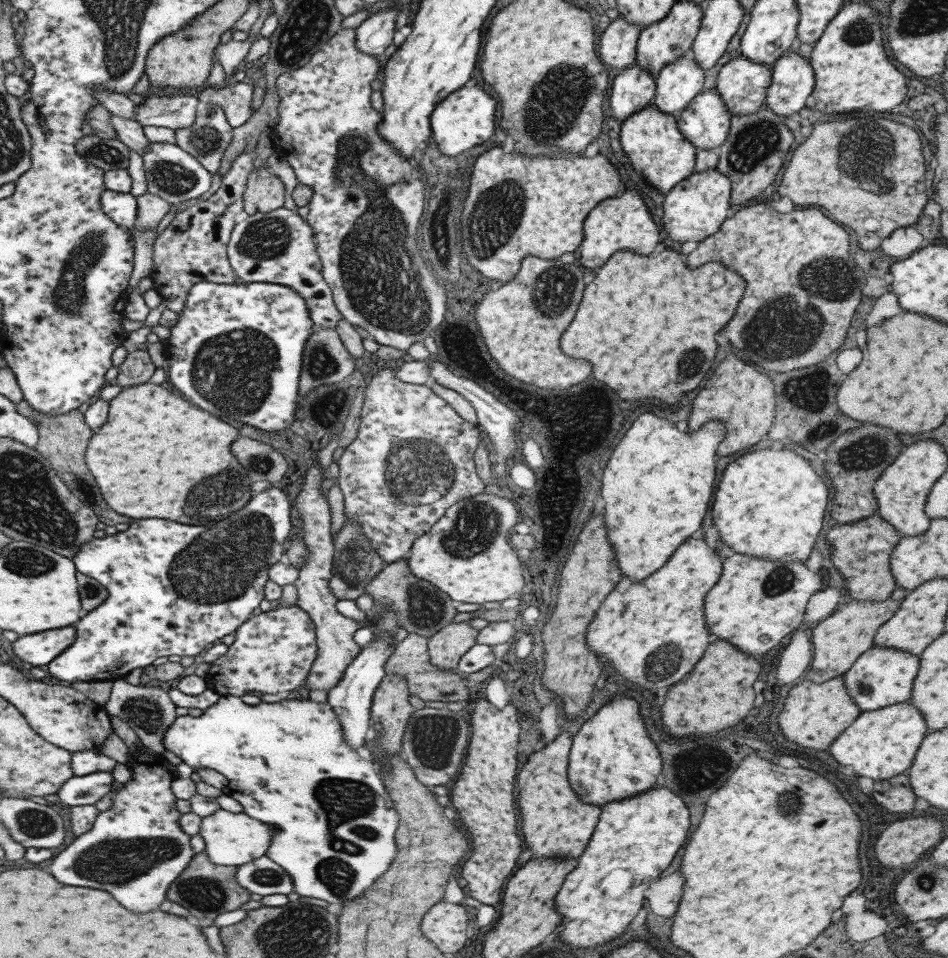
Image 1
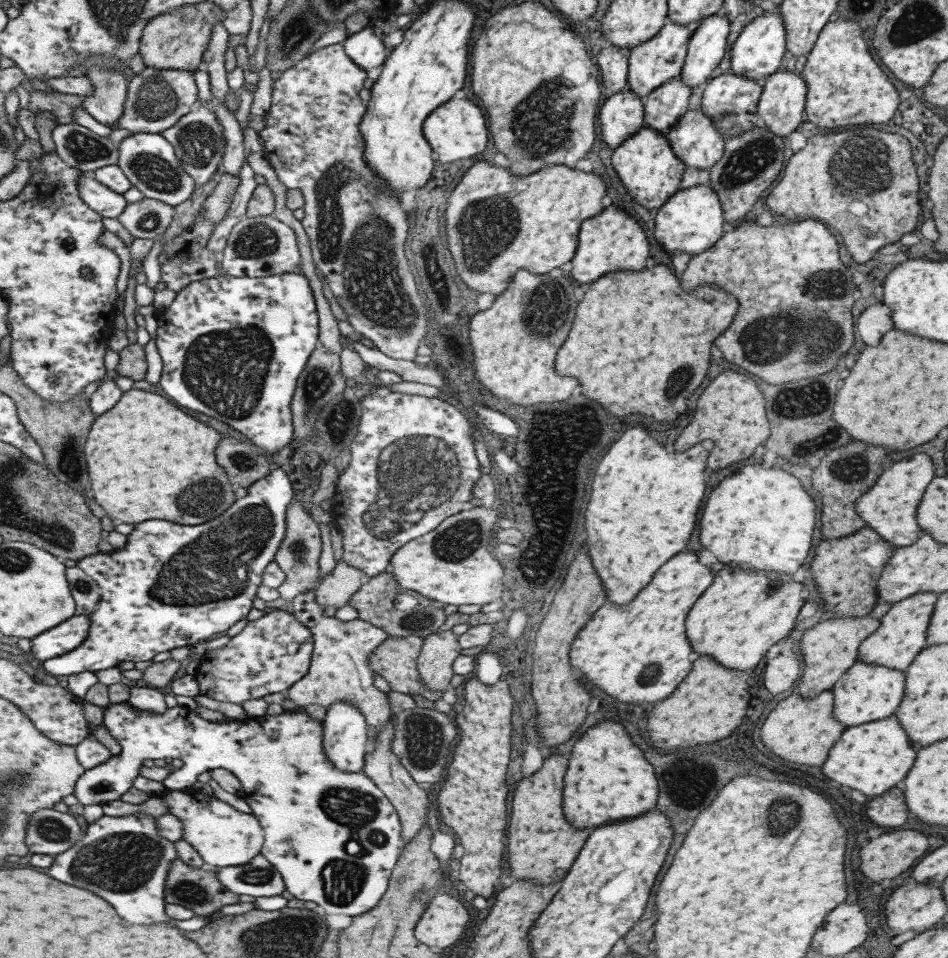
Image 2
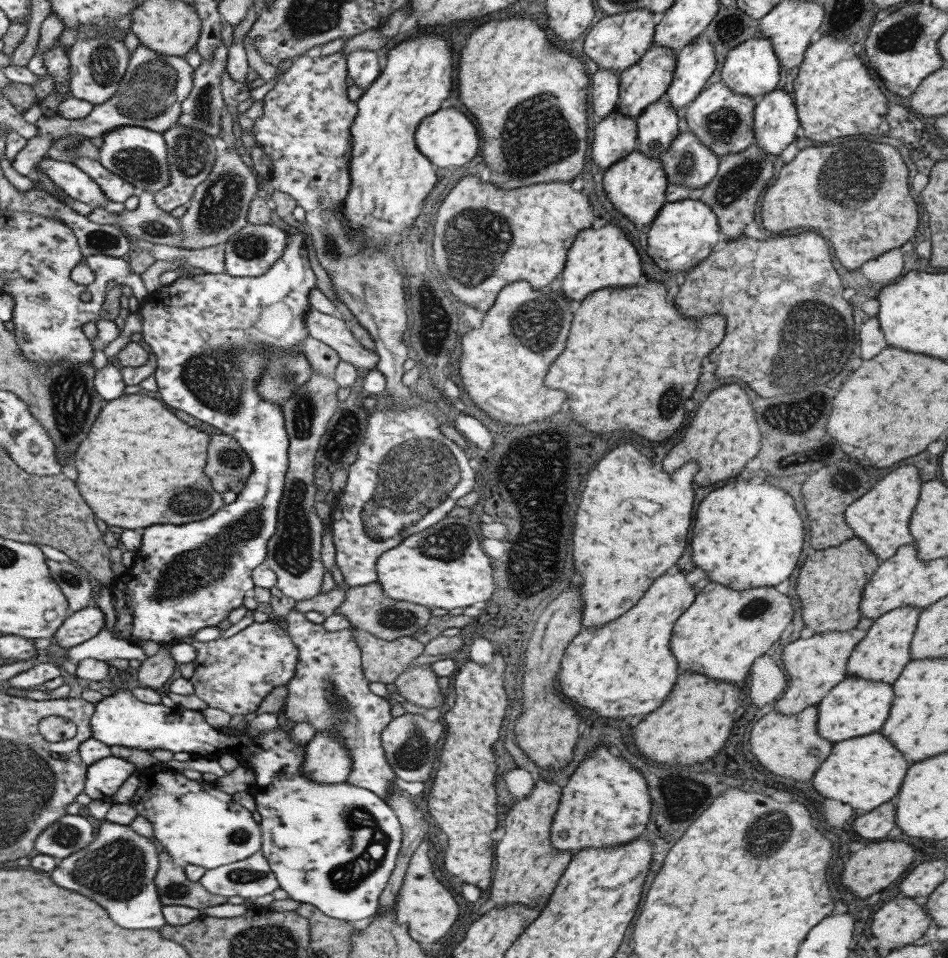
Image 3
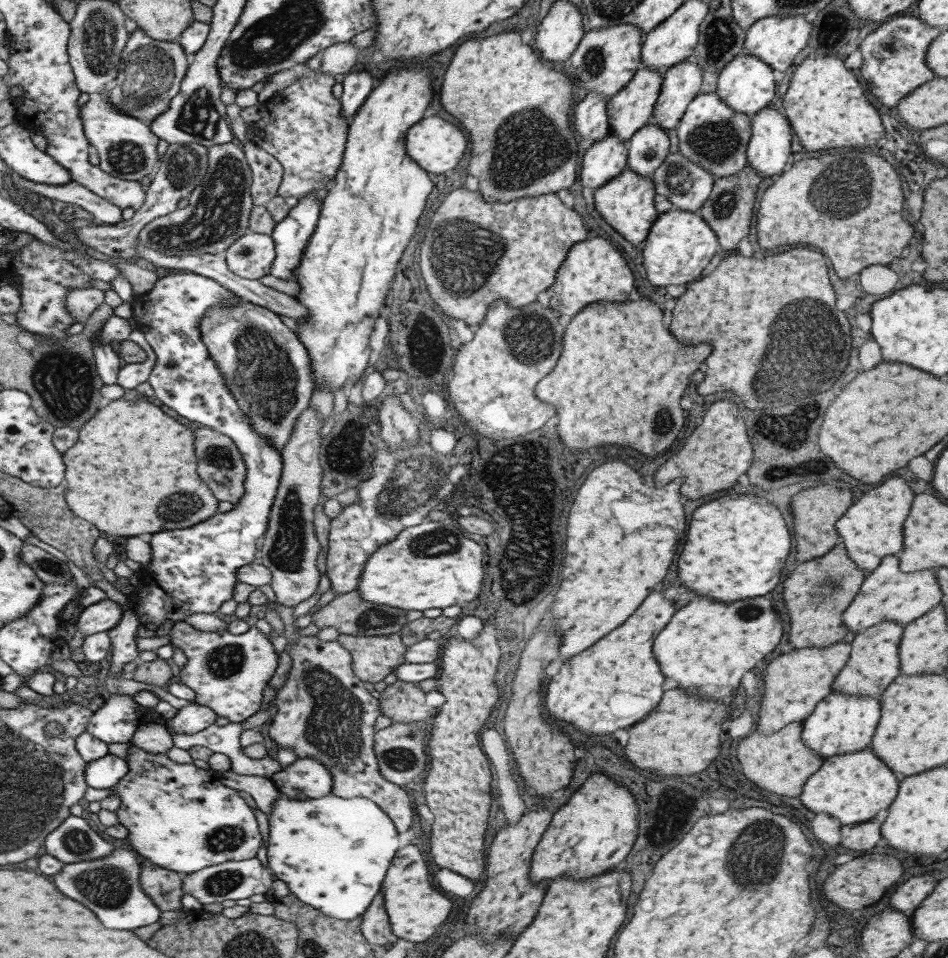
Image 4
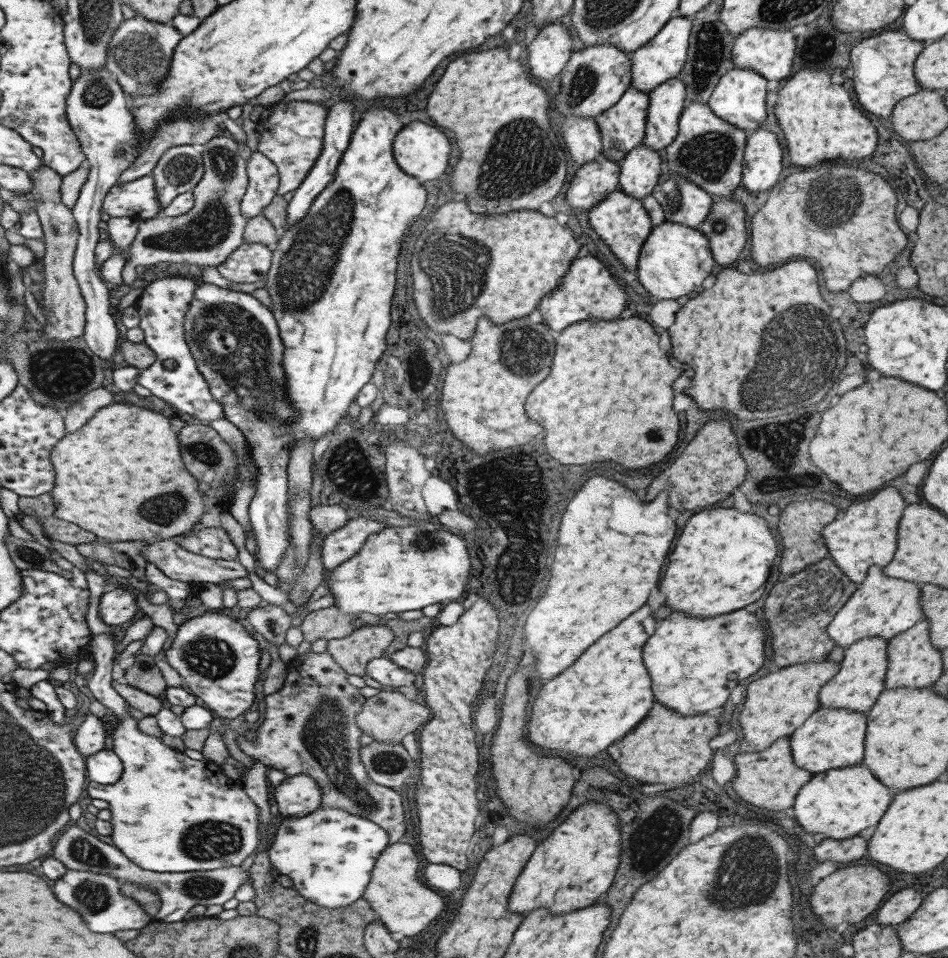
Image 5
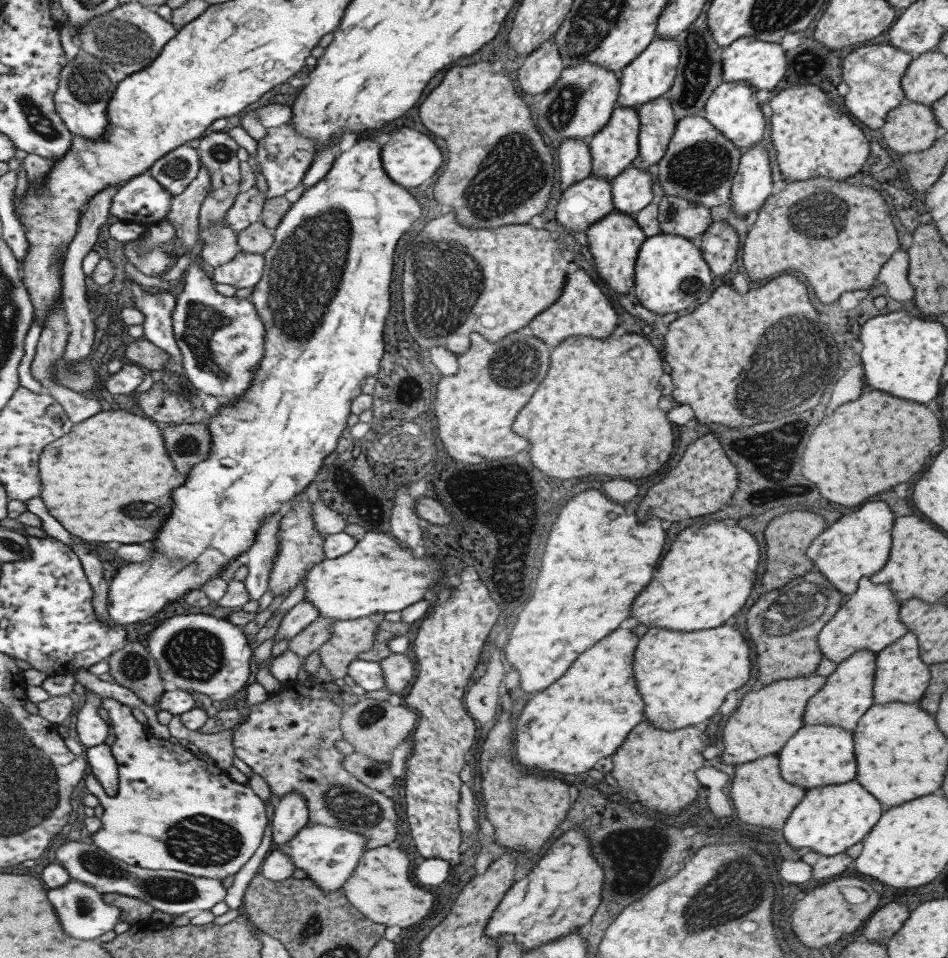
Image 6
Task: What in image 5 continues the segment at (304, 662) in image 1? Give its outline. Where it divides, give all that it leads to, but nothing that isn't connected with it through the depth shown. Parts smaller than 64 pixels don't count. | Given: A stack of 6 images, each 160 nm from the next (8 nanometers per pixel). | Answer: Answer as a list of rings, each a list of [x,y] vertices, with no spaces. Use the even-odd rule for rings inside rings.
[[[211,612],[191,617],[177,626],[176,635],[169,642],[169,646],[163,650],[163,656],[165,663],[175,670],[192,690],[198,703],[223,720],[237,718],[240,714],[245,714],[245,710],[251,706],[253,688],[261,673],[259,670],[260,647],[261,640],[249,635],[233,615]]]

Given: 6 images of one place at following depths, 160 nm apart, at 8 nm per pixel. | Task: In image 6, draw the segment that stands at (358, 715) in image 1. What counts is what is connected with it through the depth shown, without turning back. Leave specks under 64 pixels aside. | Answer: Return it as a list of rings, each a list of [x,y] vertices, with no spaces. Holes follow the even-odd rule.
[[[290,792],[278,799],[271,820],[271,840],[275,846],[289,842],[304,826],[308,817],[305,799]]]

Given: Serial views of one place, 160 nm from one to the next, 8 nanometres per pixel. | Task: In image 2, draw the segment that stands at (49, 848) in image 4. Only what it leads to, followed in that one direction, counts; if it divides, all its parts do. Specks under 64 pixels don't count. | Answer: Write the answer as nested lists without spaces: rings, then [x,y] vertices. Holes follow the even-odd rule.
[[[40,808],[28,816],[25,844],[31,854],[55,855],[77,842],[81,826],[67,813]]]

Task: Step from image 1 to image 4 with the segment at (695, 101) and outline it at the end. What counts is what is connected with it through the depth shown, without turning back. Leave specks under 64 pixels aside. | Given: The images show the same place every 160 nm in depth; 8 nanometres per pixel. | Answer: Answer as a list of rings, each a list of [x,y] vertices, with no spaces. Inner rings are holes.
[[[678,151],[667,155],[664,162],[652,172],[650,178],[653,181],[655,192],[664,196],[673,209],[678,208],[687,212],[695,212],[702,207],[702,204],[709,196],[714,182],[712,174],[703,170],[698,164],[689,162]]]

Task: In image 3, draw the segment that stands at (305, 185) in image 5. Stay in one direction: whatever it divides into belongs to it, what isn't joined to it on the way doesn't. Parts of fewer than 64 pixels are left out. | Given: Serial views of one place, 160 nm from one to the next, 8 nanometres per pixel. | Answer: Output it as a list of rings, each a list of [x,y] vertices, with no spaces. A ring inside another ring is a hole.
[[[352,50],[346,55],[346,75],[353,80],[353,86],[364,91],[379,73],[375,51]],[[298,229],[295,230],[295,234],[285,233],[286,243],[283,247],[281,256],[277,258],[261,276],[229,276],[225,272],[221,274],[193,274],[190,277],[178,276],[171,284],[161,285],[156,292],[147,293],[142,301],[138,304],[133,304],[134,307],[138,307],[138,310],[140,310],[141,328],[139,331],[142,339],[149,345],[151,352],[156,358],[156,367],[153,371],[153,376],[155,378],[155,383],[157,383],[157,391],[159,392],[161,403],[167,404],[167,406],[171,406],[171,408],[175,408],[175,410],[181,410],[181,412],[189,414],[189,416],[220,430],[222,433],[232,436],[237,444],[239,444],[239,447],[241,447],[241,451],[245,452],[245,455],[249,457],[252,471],[246,478],[242,489],[236,494],[235,500],[228,505],[224,504],[219,510],[216,510],[212,516],[205,518],[205,520],[175,526],[173,526],[173,524],[153,524],[153,526],[141,530],[142,537],[140,545],[135,552],[132,565],[125,573],[114,580],[112,586],[109,588],[111,596],[113,597],[113,606],[115,607],[117,618],[112,628],[112,635],[116,639],[129,641],[136,645],[139,645],[138,642],[141,642],[141,640],[152,640],[158,644],[170,647],[180,642],[181,638],[193,635],[200,628],[219,624],[221,620],[226,618],[227,613],[231,609],[241,605],[241,601],[245,593],[247,593],[247,590],[251,590],[254,587],[250,574],[253,568],[259,566],[265,558],[267,539],[275,532],[275,526],[277,526],[277,507],[281,500],[285,473],[288,467],[288,436],[285,432],[285,419],[283,419],[281,405],[263,401],[263,399],[259,397],[259,393],[257,393],[257,382],[261,380],[260,376],[266,364],[270,363],[273,355],[276,355],[277,349],[280,351],[287,351],[290,355],[302,354],[301,341],[305,337],[309,337],[304,325],[304,314],[306,310],[311,307],[309,303],[307,303],[307,293],[316,286],[315,276],[309,268],[309,261],[307,261],[305,247],[303,246],[305,234]]]

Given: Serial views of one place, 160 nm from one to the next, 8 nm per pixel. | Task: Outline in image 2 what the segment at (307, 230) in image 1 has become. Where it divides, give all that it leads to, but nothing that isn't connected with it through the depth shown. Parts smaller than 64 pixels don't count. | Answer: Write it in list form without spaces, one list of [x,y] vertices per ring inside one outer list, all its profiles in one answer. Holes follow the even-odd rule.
[[[271,215],[253,218],[243,216],[234,224],[228,234],[226,245],[219,254],[219,264],[225,270],[225,274],[234,277],[259,278],[284,272],[303,275],[293,229],[275,220]]]

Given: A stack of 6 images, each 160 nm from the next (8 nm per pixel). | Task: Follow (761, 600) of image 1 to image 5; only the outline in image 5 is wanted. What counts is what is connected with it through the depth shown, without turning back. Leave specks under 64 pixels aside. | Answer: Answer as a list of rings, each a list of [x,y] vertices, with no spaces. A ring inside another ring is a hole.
[[[753,607],[709,618],[681,614],[673,610],[667,618],[658,621],[640,655],[651,678],[655,702],[677,710],[681,716],[695,716],[723,706],[731,688],[761,668],[767,632],[759,624]]]

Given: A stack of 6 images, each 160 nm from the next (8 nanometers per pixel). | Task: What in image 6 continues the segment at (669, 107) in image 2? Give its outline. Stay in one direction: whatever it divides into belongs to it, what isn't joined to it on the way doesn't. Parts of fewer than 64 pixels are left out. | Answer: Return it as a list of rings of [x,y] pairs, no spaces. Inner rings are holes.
[[[632,163],[610,180],[612,208],[635,216],[653,198],[651,178],[645,168],[635,168]]]

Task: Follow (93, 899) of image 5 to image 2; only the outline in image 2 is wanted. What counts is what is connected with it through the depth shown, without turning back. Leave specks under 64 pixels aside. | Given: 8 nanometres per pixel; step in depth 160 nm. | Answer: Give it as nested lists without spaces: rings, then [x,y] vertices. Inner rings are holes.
[[[143,812],[117,817],[102,814],[87,825],[85,834],[65,852],[55,855],[32,854],[29,864],[47,868],[47,874],[63,884],[71,884],[97,894],[113,908],[117,904],[117,916],[129,924],[166,922],[185,931],[199,930],[209,923],[209,917],[194,914],[189,920],[177,921],[163,914],[167,870],[171,862],[179,858],[175,854],[173,842],[159,836],[154,818],[155,816]]]

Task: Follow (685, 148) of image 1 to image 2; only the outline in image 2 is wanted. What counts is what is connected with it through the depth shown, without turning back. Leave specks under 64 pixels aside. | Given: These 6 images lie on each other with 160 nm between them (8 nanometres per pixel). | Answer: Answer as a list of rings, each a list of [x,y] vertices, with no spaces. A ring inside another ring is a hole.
[[[646,125],[624,140],[611,152],[611,166],[621,186],[639,206],[658,209],[672,194],[678,191],[685,164],[679,160],[669,146],[666,135]]]

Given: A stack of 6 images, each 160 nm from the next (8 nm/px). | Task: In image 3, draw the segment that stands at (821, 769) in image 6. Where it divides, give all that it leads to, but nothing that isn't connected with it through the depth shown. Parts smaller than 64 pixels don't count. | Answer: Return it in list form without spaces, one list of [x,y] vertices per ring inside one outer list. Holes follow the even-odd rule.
[[[847,676],[839,684],[831,687],[829,692],[816,704],[817,734],[835,743],[854,736],[865,736],[878,732],[887,718],[892,698],[893,691],[890,684]]]

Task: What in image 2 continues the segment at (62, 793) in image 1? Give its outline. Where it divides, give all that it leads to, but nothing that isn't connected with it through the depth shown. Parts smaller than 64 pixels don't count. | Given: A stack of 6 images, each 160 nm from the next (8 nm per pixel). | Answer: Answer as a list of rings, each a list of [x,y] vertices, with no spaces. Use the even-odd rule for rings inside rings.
[[[125,702],[119,703],[107,703],[102,709],[103,726],[108,730],[109,736],[112,736],[117,744],[120,744],[121,750],[117,755],[111,755],[105,762],[97,764],[97,766],[88,768],[81,773],[81,776],[75,781],[73,796],[82,805],[101,805],[106,802],[117,800],[121,794],[127,792],[127,788],[132,786],[133,779],[139,774],[139,767],[142,766],[141,762],[150,758],[172,758],[179,759],[181,766],[178,766],[173,772],[168,774],[160,783],[167,790],[190,790],[192,784],[196,781],[196,777],[201,772],[210,771],[214,768],[227,769],[233,776],[237,777],[240,782],[239,796],[243,797],[249,808],[252,810],[252,815],[256,817],[257,822],[263,829],[263,842],[260,850],[260,854],[265,857],[268,864],[271,864],[277,873],[279,873],[281,880],[287,891],[293,898],[297,900],[305,900],[305,902],[315,902],[317,906],[321,906],[321,910],[325,914],[345,914],[345,916],[357,916],[361,912],[367,912],[371,910],[381,894],[385,892],[385,886],[387,886],[387,880],[389,880],[389,872],[393,870],[395,862],[397,862],[397,856],[401,852],[401,840],[399,840],[399,819],[395,809],[391,806],[391,803],[384,797],[384,794],[369,780],[367,777],[363,777],[359,771],[357,772],[341,772],[337,770],[324,756],[321,748],[321,733],[322,733],[322,720],[313,720],[309,714],[303,710],[296,709],[294,711],[283,711],[279,715],[267,715],[267,716],[249,716],[242,721],[232,721],[231,719],[223,718],[222,721],[207,721],[201,719],[199,716],[193,713],[193,710],[189,707],[182,707],[176,705],[175,707],[166,708],[161,715],[155,715],[149,711],[140,711]],[[351,842],[351,844],[359,844],[361,850],[359,854],[355,854],[355,848],[349,848],[349,852],[353,854],[347,854],[345,852],[345,844]]]

